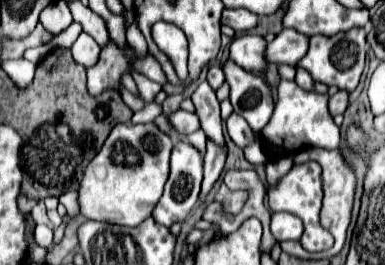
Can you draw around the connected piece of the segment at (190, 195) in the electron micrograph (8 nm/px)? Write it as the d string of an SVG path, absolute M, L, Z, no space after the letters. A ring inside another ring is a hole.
M177 142L171 152L171 174L153 218L163 226L183 222L197 204L201 178L203 156L189 142Z

